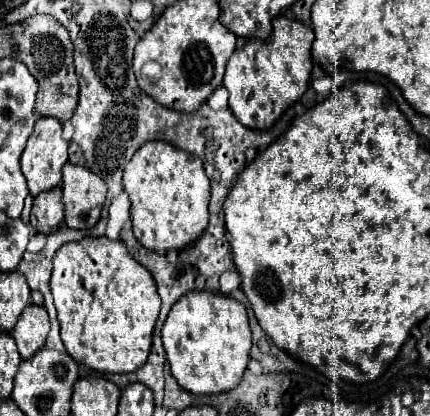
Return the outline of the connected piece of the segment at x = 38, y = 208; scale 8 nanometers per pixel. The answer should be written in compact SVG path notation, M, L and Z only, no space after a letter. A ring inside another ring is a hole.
M60 186L48 192L40 192L34 198L32 216L30 216L30 224L34 226L34 230L48 234L54 228L58 228L62 220L64 220L64 202L62 202Z

